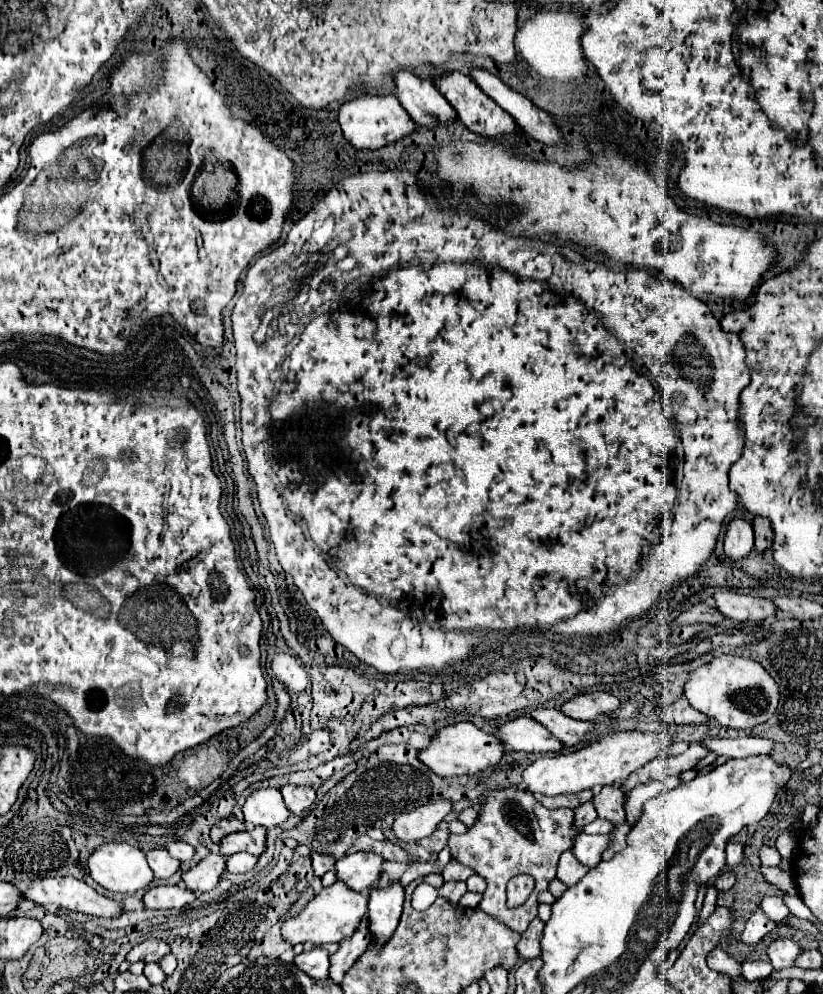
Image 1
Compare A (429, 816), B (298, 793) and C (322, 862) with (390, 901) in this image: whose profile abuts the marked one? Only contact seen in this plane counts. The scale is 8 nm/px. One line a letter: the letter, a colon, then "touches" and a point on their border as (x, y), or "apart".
A: apart
B: apart
C: apart

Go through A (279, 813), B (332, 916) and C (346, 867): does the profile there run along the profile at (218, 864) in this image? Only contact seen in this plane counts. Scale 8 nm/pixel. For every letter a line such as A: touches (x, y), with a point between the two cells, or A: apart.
A: apart
B: apart
C: apart

